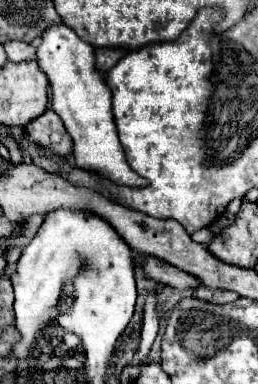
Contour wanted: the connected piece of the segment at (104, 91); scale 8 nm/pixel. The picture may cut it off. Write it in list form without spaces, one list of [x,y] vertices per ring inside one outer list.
[[[65,24],[51,26],[43,32],[41,40],[43,42],[37,48],[37,62],[51,84],[51,106],[63,120],[69,136],[73,138],[75,164],[83,170],[97,172],[121,186],[145,188],[145,184],[149,182],[131,170],[123,154],[123,146],[119,142],[111,112],[111,90],[105,82],[103,72],[97,72],[95,68],[95,50],[91,48],[91,44],[83,42]]]

